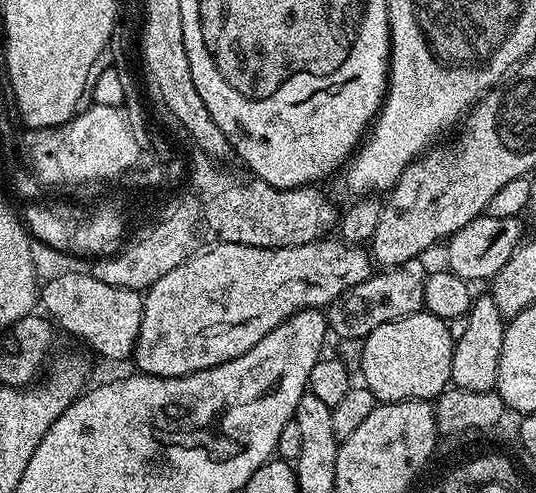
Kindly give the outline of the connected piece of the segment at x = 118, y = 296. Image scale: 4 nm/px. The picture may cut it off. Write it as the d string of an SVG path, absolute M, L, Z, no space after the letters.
M90 271L63 272L55 276L41 288L41 304L44 304L46 315L60 329L64 328L73 336L84 340L95 352L100 352L107 360L132 359L137 334L141 330L141 314L143 313L143 296L138 292L108 286L105 282L97 282Z

